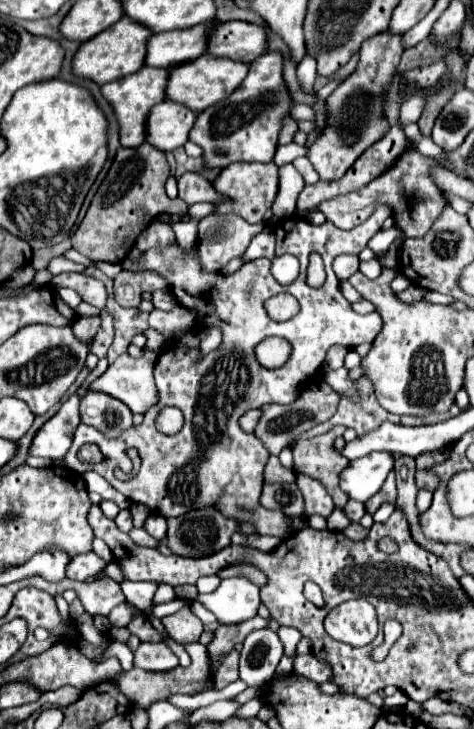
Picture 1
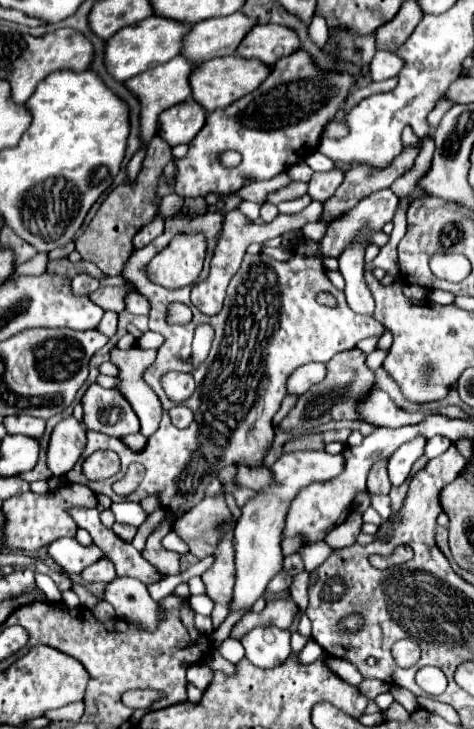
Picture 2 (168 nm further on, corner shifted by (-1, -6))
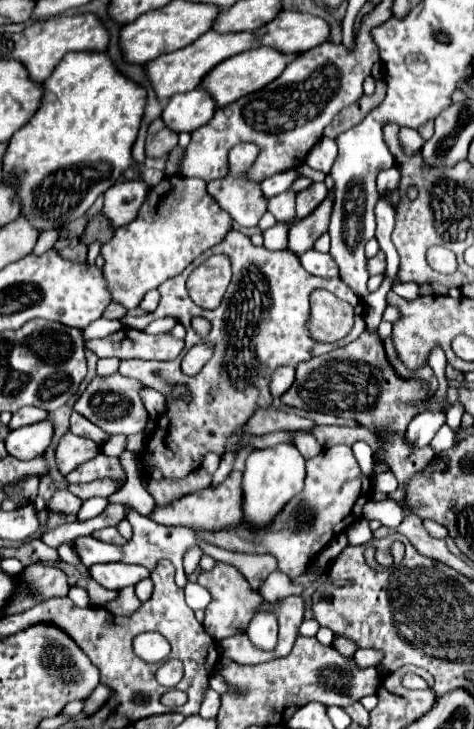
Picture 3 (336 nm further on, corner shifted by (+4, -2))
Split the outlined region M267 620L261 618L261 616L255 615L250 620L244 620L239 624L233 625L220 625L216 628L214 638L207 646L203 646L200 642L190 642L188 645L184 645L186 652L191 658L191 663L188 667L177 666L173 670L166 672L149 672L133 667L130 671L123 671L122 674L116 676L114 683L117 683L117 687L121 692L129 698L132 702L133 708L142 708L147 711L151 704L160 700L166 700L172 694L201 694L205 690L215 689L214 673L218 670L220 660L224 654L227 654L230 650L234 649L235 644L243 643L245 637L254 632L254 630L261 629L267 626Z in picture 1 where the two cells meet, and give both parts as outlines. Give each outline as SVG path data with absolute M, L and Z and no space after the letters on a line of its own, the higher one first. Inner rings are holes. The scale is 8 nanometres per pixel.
M255 615L254 618L244 620L239 624L217 627L212 642L206 646L210 657L212 657L212 673L216 673L216 670L218 670L220 660L224 654L233 650L235 644L243 643L250 632L266 627L267 622L261 616Z
M190 642L188 645L184 645L186 652L191 658L191 663L188 667L177 666L173 670L166 672L149 672L133 667L130 671L123 671L122 674L116 676L114 683L117 683L117 687L121 692L129 698L132 702L133 708L142 708L147 711L151 704L160 700L166 700L172 694L201 694L205 690L215 689L214 673L212 673L212 657L207 651L207 647L200 642Z

